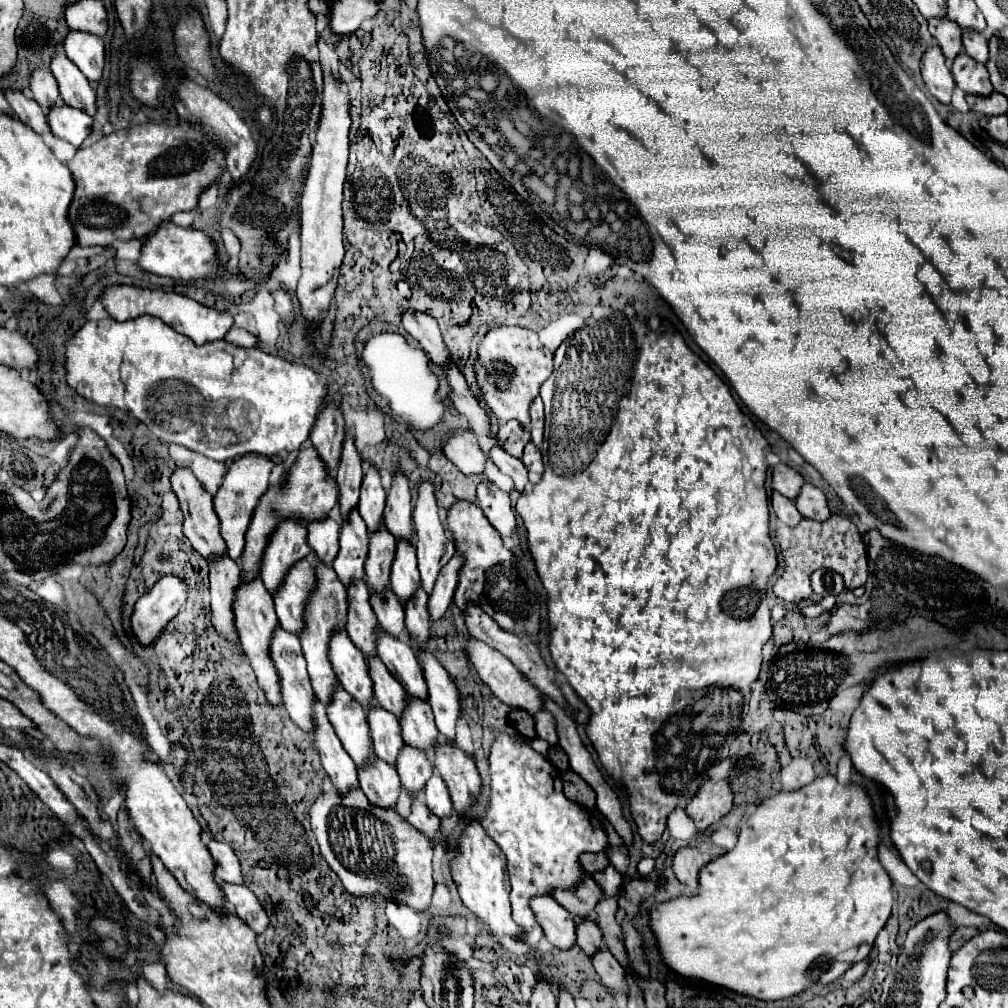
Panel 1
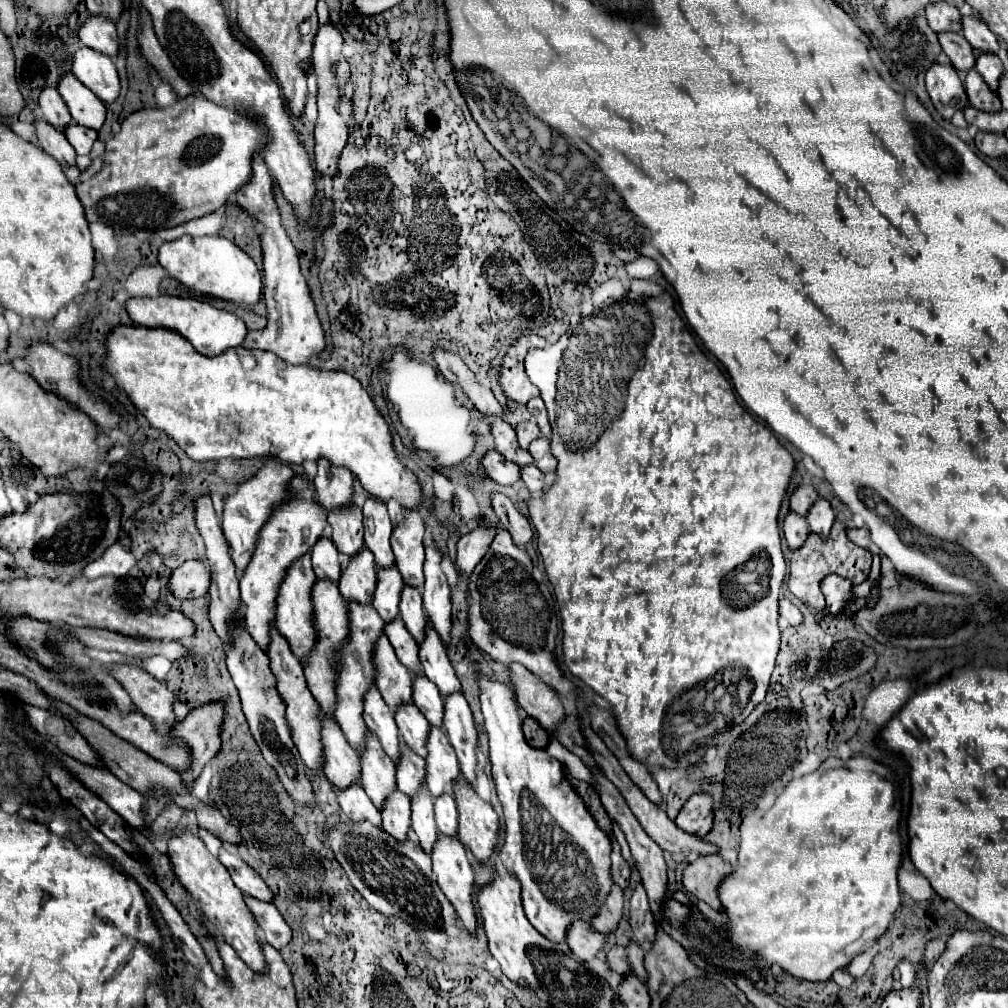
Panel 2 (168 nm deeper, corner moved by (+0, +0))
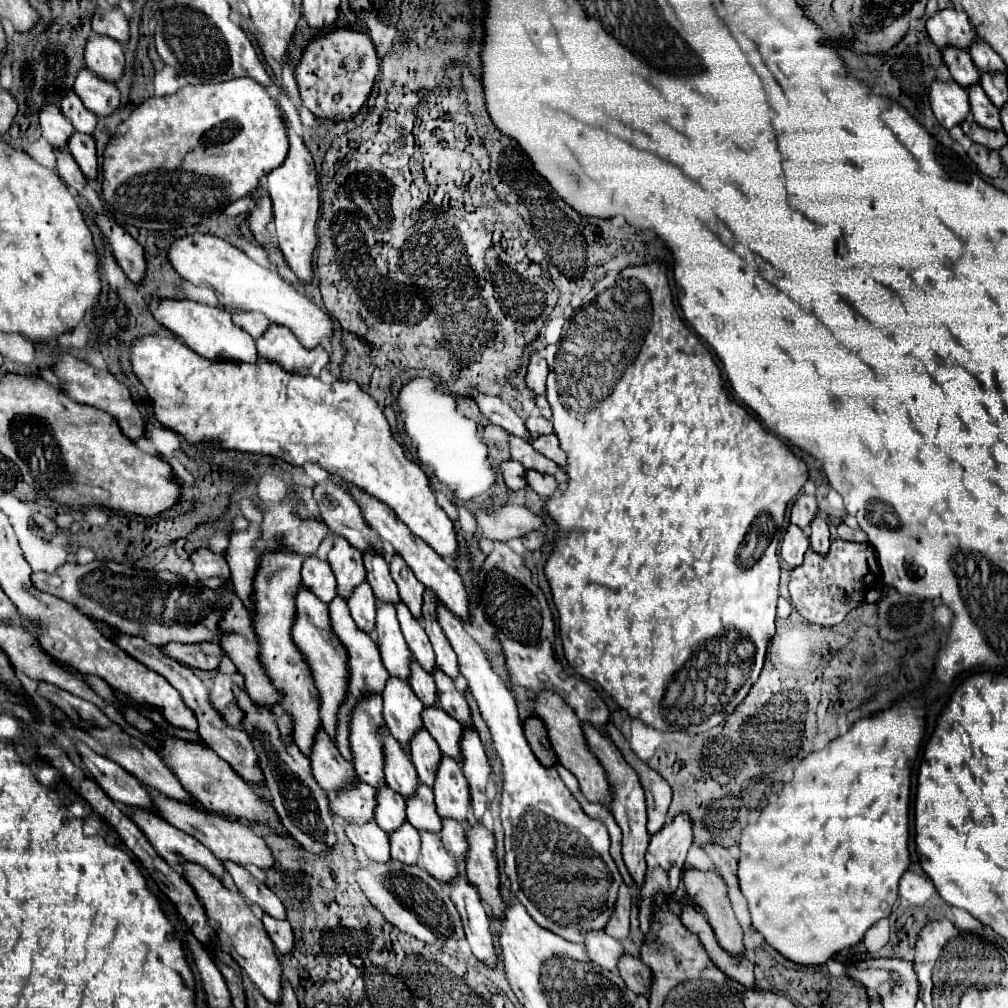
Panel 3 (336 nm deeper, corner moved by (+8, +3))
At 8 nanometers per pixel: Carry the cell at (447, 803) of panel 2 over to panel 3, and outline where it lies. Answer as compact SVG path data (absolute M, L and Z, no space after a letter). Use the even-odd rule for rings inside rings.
M451 817L441 819L441 841L451 855L463 865L465 863L465 851L467 851L467 841L465 841L465 829L461 821L455 821Z

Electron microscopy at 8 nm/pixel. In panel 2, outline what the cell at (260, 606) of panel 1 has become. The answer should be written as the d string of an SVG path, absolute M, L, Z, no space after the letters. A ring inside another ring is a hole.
M273 630L271 634L271 646L269 646L269 660L271 660L271 670L277 676L277 690L283 696L285 704L287 704L287 722L291 724L291 732L293 732L293 742L303 758L303 762L307 764L309 770L323 770L323 742L321 742L321 730L319 730L319 718L315 718L315 710L319 710L319 704L315 700L315 696L311 694L305 674L303 674L303 666L299 662L295 662L295 656L291 654L285 638L281 638L277 634L277 630Z

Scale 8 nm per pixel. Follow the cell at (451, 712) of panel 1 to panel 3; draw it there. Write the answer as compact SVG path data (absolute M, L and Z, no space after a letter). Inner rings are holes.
M463 727L459 749L461 749L461 769L463 769L463 775L469 783L469 791L471 791L473 817L477 821L481 821L481 815L487 809L485 785L487 785L487 777L491 773L491 767L487 763L479 735L473 727Z

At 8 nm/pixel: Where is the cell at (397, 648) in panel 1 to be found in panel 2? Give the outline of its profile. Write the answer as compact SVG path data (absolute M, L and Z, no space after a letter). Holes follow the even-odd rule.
M413 676L413 700L415 706L423 712L431 726L441 726L443 730L443 698L435 684L425 676Z

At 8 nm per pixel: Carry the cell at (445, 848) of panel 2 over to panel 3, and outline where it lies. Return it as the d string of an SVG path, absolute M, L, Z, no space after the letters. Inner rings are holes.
M455 875L455 879L451 879L449 883L449 891L451 891L449 893L451 901L455 903L461 915L465 939L471 945L473 955L485 961L495 953L495 949L493 949L491 931L489 931L489 919L475 893L475 887L467 881L465 875Z

